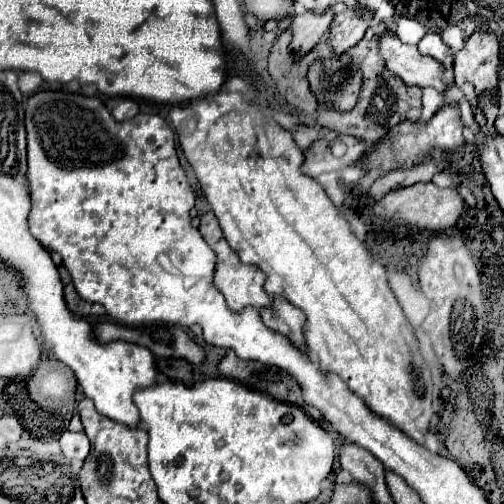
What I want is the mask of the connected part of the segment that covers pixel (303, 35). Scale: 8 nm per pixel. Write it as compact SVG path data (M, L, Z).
M335 9L323 13L323 15L315 15L311 11L303 13L303 15L295 15L291 25L289 25L289 31L293 33L293 39L291 39L291 53L297 55L297 57L303 57L305 53L309 53L319 41L321 37L327 33L331 21L333 21L333 13Z

